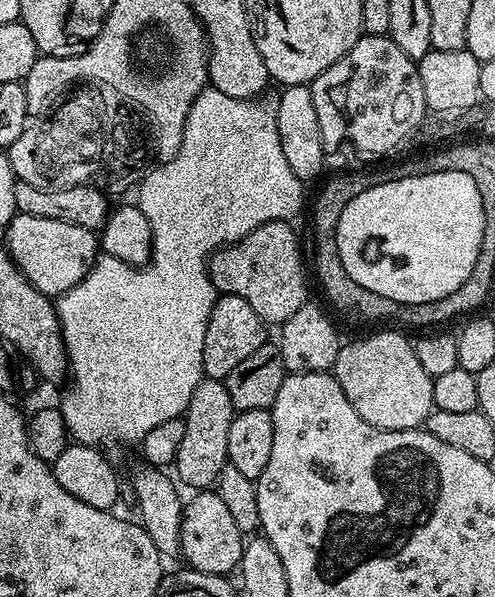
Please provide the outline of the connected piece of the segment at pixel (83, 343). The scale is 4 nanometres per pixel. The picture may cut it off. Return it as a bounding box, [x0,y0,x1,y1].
[54,86,304,450]

